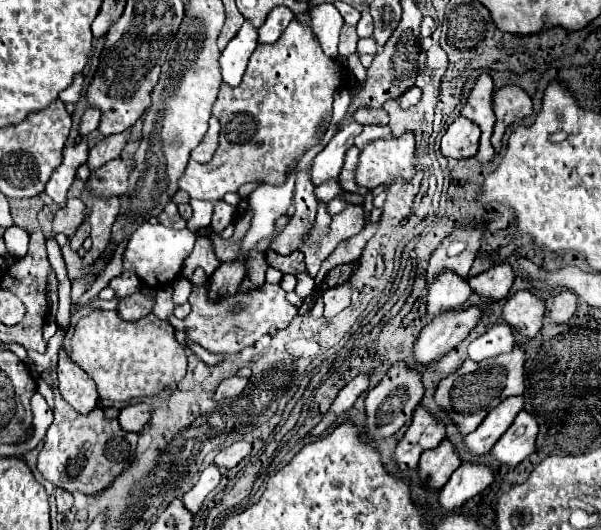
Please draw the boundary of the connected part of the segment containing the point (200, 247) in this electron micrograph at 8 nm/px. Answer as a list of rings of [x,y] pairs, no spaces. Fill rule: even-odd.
[[[197,237],[193,253],[185,259],[183,275],[185,275],[185,277],[191,277],[191,273],[193,273],[197,267],[203,267],[207,275],[213,275],[213,271],[215,271],[219,265],[221,265],[221,261],[213,255],[213,249],[211,249],[209,239],[207,239],[207,237]]]

